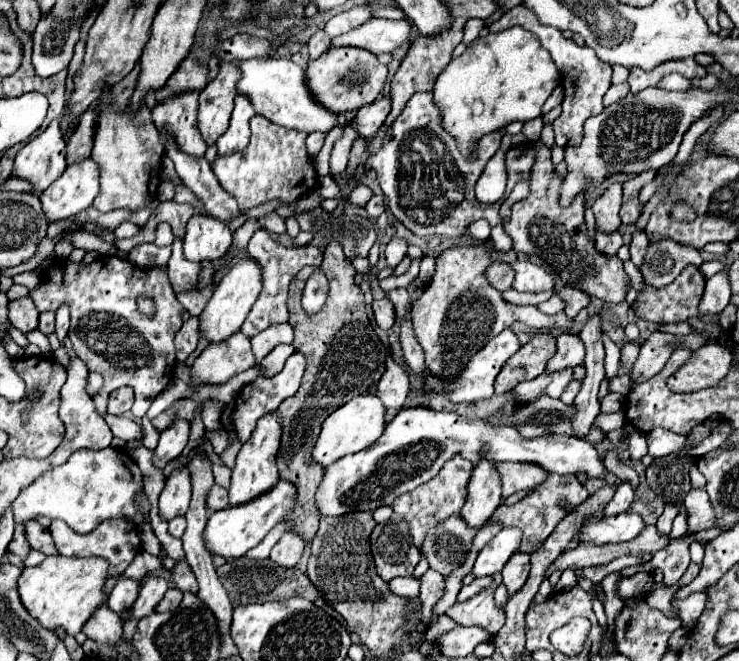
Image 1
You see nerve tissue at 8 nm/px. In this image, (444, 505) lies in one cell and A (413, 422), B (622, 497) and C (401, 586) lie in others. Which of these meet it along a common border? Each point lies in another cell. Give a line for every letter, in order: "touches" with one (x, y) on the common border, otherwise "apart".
A: touches (435, 475)
B: apart
C: apart

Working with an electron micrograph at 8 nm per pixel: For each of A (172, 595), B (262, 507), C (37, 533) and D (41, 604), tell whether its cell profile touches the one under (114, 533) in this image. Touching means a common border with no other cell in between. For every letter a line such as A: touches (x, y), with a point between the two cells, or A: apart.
A: apart
B: apart
C: touches (53, 541)
D: touches (88, 557)

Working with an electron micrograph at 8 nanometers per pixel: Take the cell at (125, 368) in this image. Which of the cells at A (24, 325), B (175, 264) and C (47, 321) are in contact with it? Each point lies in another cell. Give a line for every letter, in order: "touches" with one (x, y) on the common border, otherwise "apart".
A: touches (34, 304)
B: touches (170, 282)
C: touches (47, 310)

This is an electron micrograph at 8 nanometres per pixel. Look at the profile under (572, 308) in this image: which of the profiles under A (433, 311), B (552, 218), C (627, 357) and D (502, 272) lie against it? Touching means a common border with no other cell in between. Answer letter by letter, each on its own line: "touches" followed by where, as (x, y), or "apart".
A: touches (567, 315)
B: touches (578, 289)
C: apart
D: apart

